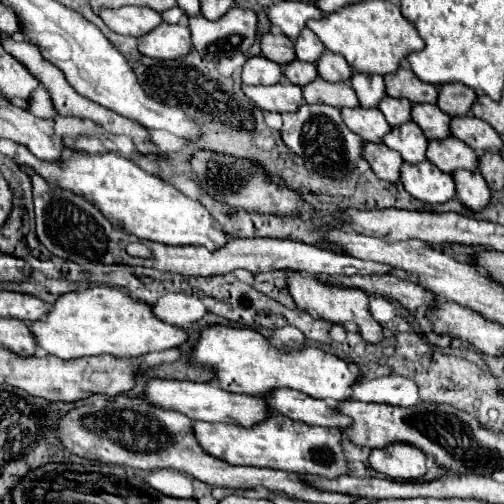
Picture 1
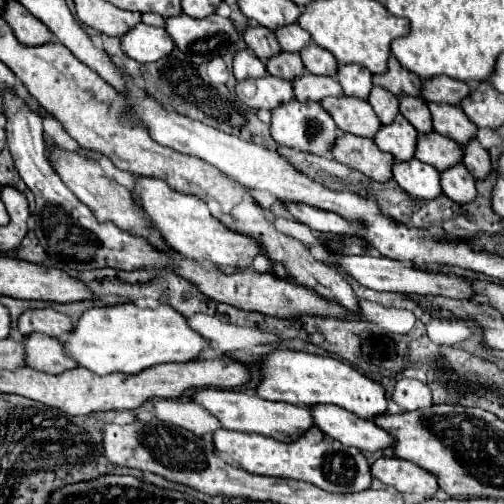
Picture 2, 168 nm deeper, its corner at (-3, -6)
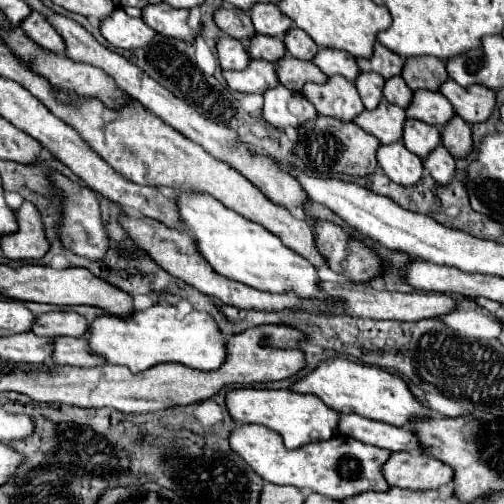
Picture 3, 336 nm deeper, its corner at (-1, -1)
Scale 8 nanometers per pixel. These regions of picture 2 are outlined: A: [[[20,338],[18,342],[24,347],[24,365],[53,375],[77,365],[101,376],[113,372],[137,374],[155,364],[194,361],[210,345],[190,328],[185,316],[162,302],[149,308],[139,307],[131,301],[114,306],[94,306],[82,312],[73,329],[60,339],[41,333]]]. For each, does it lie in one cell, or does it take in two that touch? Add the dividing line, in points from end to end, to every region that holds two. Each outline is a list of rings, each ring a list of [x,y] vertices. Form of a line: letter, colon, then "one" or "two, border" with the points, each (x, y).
A: two, border (60, 339), (63, 352), (78, 364)

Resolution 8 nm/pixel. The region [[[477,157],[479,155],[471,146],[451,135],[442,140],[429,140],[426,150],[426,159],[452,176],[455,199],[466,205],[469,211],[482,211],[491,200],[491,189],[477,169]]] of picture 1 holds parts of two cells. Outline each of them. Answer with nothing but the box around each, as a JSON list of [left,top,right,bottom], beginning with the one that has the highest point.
[[426,135,479,175],[452,169,491,211]]

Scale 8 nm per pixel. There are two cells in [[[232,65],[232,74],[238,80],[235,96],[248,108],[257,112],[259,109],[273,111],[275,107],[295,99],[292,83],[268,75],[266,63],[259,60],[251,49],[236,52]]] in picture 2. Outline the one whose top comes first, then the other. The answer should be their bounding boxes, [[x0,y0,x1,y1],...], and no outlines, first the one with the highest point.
[[232,49,268,81],[235,76,295,112]]

